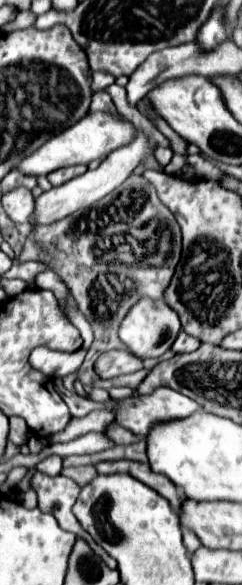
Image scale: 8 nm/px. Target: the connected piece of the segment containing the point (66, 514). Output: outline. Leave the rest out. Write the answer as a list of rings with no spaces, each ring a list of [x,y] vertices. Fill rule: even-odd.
[[[36,471],[30,479],[30,487],[38,495],[38,509],[40,511],[52,513],[58,519],[62,529],[76,533],[80,539],[84,539],[88,545],[92,545],[96,555],[100,555],[100,559],[104,559],[104,563],[110,569],[116,569],[116,561],[100,545],[94,543],[94,539],[80,527],[80,523],[72,515],[72,505],[76,503],[78,493],[80,493],[80,485],[76,481],[72,481],[64,475],[50,477],[50,475]]]

